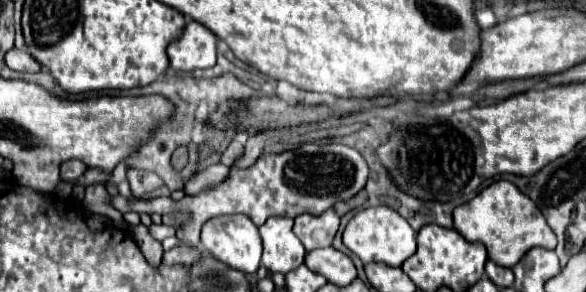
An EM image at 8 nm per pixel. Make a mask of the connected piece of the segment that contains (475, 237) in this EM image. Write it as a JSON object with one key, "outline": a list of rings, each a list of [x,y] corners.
{"outline":[[[496,181],[496,183],[488,185],[484,191],[480,191],[472,201],[456,207],[454,209],[454,227],[468,241],[482,241],[488,249],[488,259],[492,259],[504,267],[514,267],[524,257],[524,253],[530,251],[532,247],[556,249],[556,235],[544,221],[544,215],[540,213],[540,209],[536,209],[536,205],[510,181]]]}

